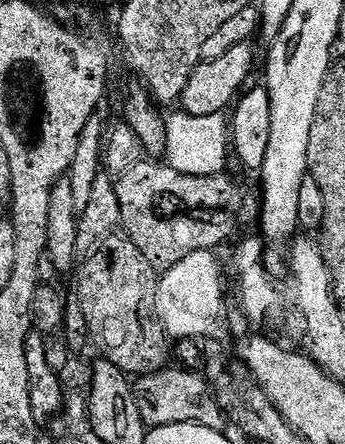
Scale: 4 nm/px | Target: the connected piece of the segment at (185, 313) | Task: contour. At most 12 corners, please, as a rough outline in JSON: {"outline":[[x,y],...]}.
{"outline":[[211,250],[159,275],[156,318],[169,339],[207,339],[225,313]]}

